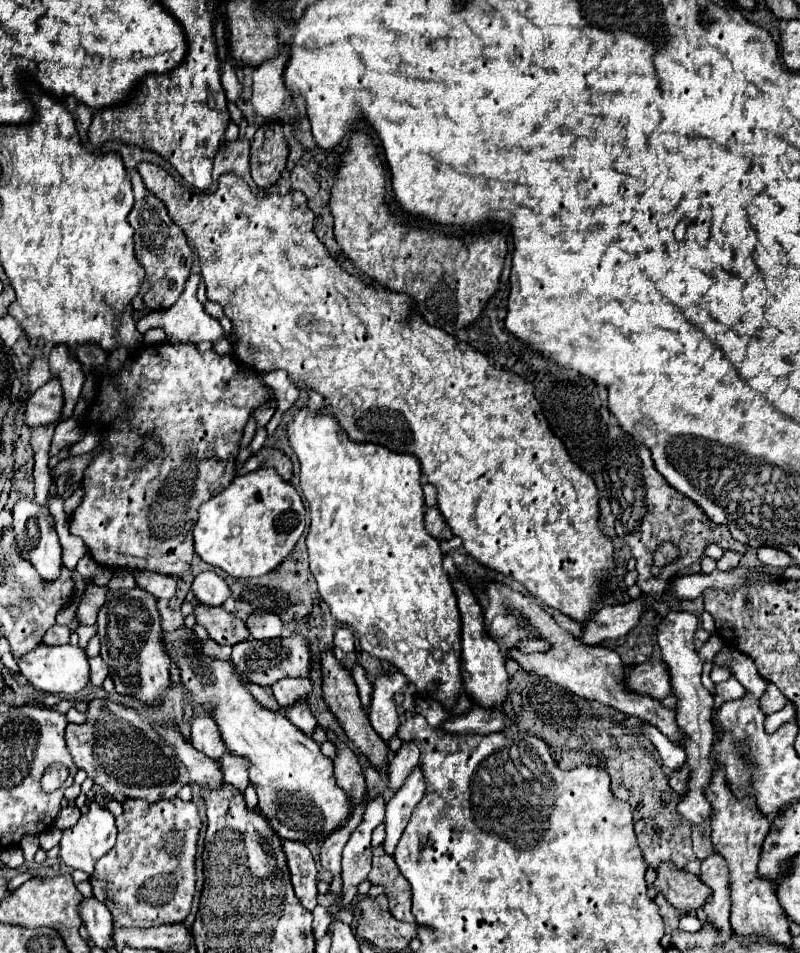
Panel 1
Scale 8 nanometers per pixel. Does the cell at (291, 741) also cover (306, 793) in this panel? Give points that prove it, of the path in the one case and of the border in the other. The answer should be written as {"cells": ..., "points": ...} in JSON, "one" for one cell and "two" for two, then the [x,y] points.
{"cells":"one","points":[[297,767]]}

